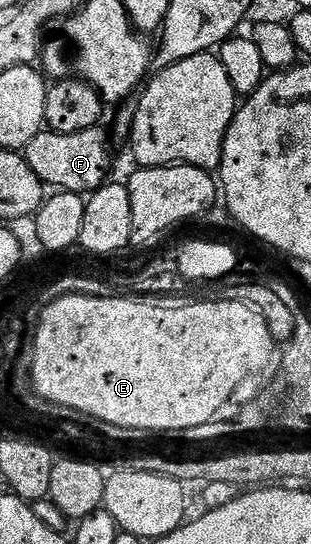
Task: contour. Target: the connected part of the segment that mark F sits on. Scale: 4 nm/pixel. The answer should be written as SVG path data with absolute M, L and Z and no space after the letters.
M105 127L80 130L80 134L60 134L43 130L28 142L24 155L28 166L42 180L43 185L54 190L89 194L107 183L110 172L110 144L106 141Z

